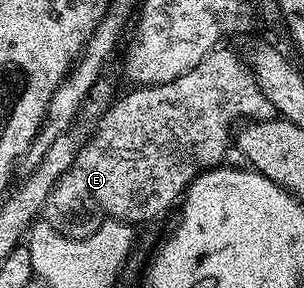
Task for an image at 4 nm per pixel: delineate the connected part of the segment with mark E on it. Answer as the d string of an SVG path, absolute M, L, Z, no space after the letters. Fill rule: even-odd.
M226 46L209 53L201 62L197 62L197 66L193 66L188 72L181 74L181 78L173 78L173 82L152 84L150 86L135 86L130 90L132 92L127 92L124 96L122 93L122 95L112 103L111 107L99 117L97 123L94 125L93 131L90 133L87 143L84 144L83 149L77 154L73 166L69 166L69 170L65 170L65 174L61 174L57 186L47 198L47 207L45 209L46 223L54 226L61 234L76 238L88 236L98 230L100 224L106 219L122 220L123 223L132 226L140 226L139 224L145 223L146 220L157 219L162 212L167 212L171 207L173 207L172 209L176 207L181 194L187 191L187 187L195 181L199 173L208 172L211 168L218 168L226 161L223 159L227 156L227 147L230 149L233 144L233 132L230 132L231 127L234 129L242 120L247 122L269 120L276 115L273 102L269 102L269 98L265 98L261 86L255 81L255 75L251 73L250 63L248 63L244 57L242 60L237 53L230 52Z

